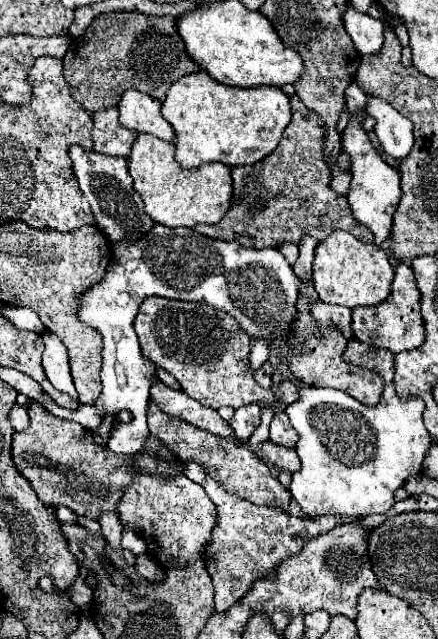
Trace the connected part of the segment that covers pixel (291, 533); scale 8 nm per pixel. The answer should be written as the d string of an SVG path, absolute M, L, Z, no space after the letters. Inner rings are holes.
M184 462L184 474L192 482L200 484L206 490L208 498L216 504L216 526L212 530L212 540L210 544L206 544L202 554L206 570L214 584L216 612L228 610L250 590L256 578L270 576L284 558L298 554L308 540L340 524L360 520L360 516L352 518L352 516L336 516L336 514L304 520L304 518L290 516L284 510L276 510L270 506L256 506L244 498L238 498L236 494L226 492L224 486L218 484L214 478L210 478L206 468L196 462Z

